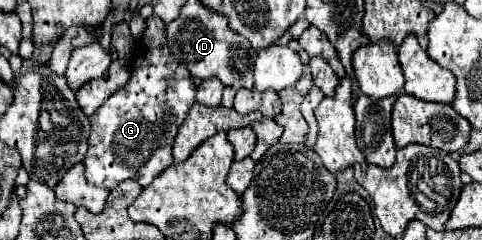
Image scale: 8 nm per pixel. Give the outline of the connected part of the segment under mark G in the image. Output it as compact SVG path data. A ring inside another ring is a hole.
M150 16L146 20L146 24L148 24L146 32L140 40L140 44L136 46L136 52L132 58L134 72L132 72L130 82L124 88L120 88L118 92L114 92L104 102L104 106L100 106L100 110L90 118L92 132L88 138L88 152L86 152L82 164L86 166L88 182L92 182L94 186L108 188L108 190L114 190L124 180L136 180L142 188L146 188L158 174L162 174L172 164L174 138L176 138L178 128L184 122L190 106L194 104L194 96L196 96L196 86L194 86L192 74L188 72L188 68L180 66L180 62L176 62L176 58L172 58L172 52L168 50L164 20L158 16Z

